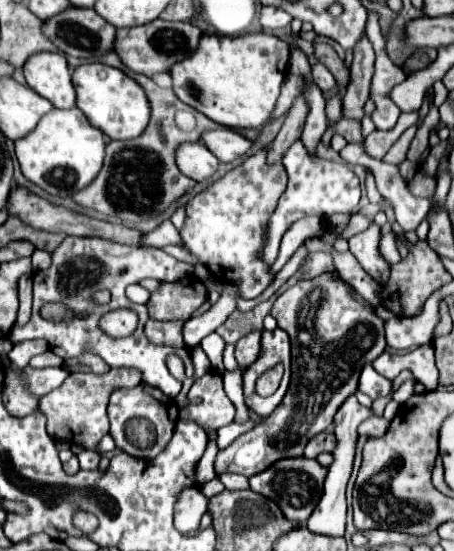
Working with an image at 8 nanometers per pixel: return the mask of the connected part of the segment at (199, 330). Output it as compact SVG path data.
M232 283L226 285L226 291L220 295L218 303L214 303L214 307L208 313L190 317L184 323L184 327L182 327L184 343L188 347L196 347L206 335L216 331L216 327L222 325L222 321L226 321L226 317L236 309L236 303L234 303L236 297L238 297L238 287Z

